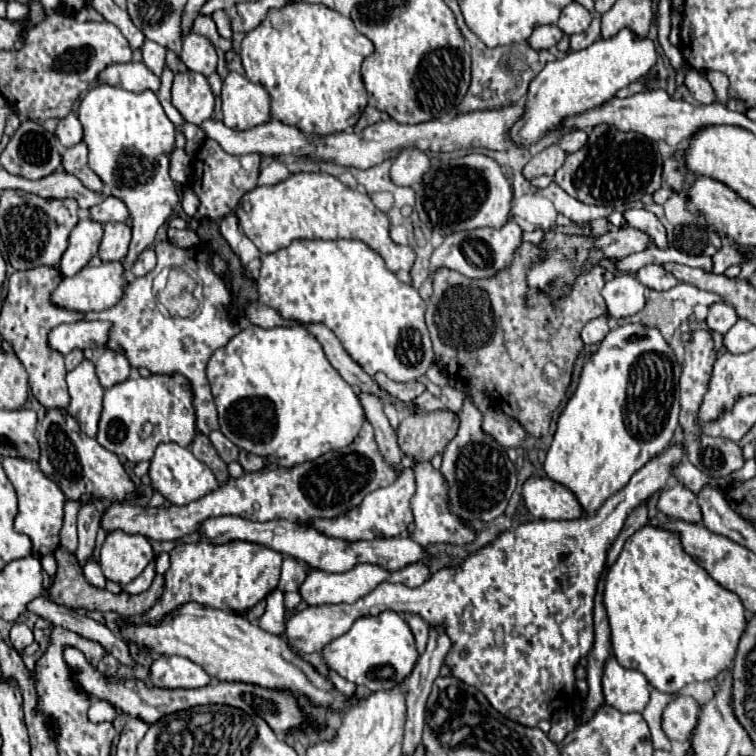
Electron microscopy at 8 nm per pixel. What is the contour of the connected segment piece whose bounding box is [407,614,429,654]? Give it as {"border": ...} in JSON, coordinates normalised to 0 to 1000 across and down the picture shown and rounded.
{"border":[[[546,812],[538,823],[541,823],[541,831],[544,831],[546,841],[549,841],[552,860],[554,860],[554,865],[560,865],[562,852],[565,852],[565,844],[567,844],[567,825],[557,815],[552,815],[552,812]]]}

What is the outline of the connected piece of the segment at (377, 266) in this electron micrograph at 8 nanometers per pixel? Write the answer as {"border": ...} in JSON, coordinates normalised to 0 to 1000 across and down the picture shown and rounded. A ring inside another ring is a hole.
{"border":[[[390,317],[390,320],[385,320],[385,325],[364,333],[364,336],[353,336],[348,341],[345,365],[340,368],[340,378],[343,378],[343,399],[369,410],[374,421],[388,421],[388,423],[396,423],[396,426],[425,426],[435,437],[440,437],[440,442],[448,447],[448,452],[454,455],[459,468],[488,497],[493,497],[499,492],[509,492],[522,505],[544,505],[544,503],[557,500],[565,492],[565,487],[570,484],[570,479],[573,479],[570,450],[567,450],[567,439],[565,439],[565,431],[562,431],[562,397],[554,392],[554,386],[544,376],[536,376],[536,373],[525,370],[525,365],[517,357],[509,354],[507,341],[496,331],[491,331],[483,320],[478,320],[478,317]]]}

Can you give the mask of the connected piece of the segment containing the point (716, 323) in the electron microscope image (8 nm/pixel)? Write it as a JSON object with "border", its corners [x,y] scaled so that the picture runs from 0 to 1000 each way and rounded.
{"border":[[[948,399],[938,407],[938,418],[935,418],[933,426],[935,426],[938,437],[959,442],[975,423],[978,423],[978,418],[972,415],[970,405],[964,405],[959,399]]]}

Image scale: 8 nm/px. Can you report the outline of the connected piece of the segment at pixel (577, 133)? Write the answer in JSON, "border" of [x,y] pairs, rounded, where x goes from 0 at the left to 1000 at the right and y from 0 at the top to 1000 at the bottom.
{"border":[[[755,172],[742,180],[739,190],[750,204],[758,204],[758,201],[769,198],[774,193],[774,188],[776,188],[776,177],[771,172]]]}

